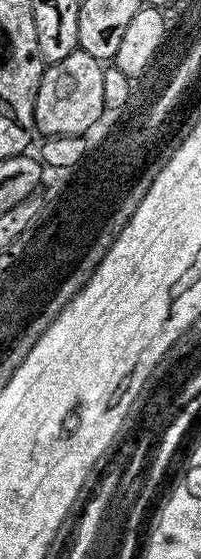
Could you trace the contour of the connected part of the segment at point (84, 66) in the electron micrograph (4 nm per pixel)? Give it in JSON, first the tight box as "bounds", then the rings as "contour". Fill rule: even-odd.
{"bounds":[35,49,106,138],"contour":[[[81,49],[71,51],[63,60],[46,65],[39,92],[35,96],[35,130],[45,138],[88,135],[88,130],[106,113],[103,104],[103,76],[106,67]]]}

